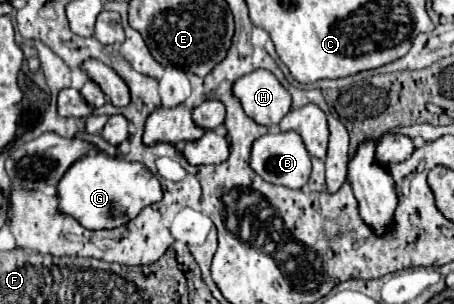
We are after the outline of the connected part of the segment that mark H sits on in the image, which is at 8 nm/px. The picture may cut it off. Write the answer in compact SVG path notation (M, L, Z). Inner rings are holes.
M256 70L238 78L232 86L244 112L262 126L276 126L292 106L290 94L268 70Z

